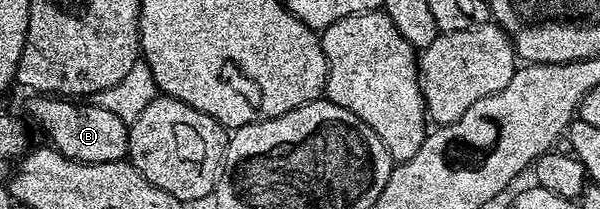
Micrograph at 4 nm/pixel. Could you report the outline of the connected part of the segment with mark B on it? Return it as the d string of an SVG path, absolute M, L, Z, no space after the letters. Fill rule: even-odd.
M34 96L27 104L29 121L46 133L45 141L59 150L65 158L77 162L120 162L130 149L130 128L124 120L95 104L89 106L62 96Z

